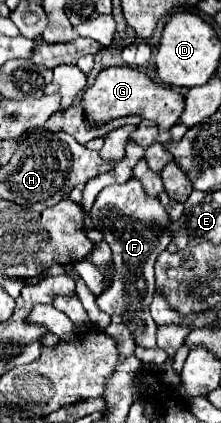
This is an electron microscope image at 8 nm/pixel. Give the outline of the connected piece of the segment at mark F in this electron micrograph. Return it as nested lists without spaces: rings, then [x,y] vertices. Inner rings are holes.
[[[130,178],[126,184],[106,186],[98,194],[90,216],[94,228],[104,234],[104,242],[108,242],[108,246],[112,248],[114,264],[110,286],[96,298],[96,304],[106,314],[118,314],[124,324],[134,326],[136,334],[132,334],[132,338],[138,346],[156,348],[156,324],[148,308],[154,294],[154,262],[158,254],[164,252],[172,242],[166,232],[170,224],[168,212],[158,198],[148,198],[140,182]]]

